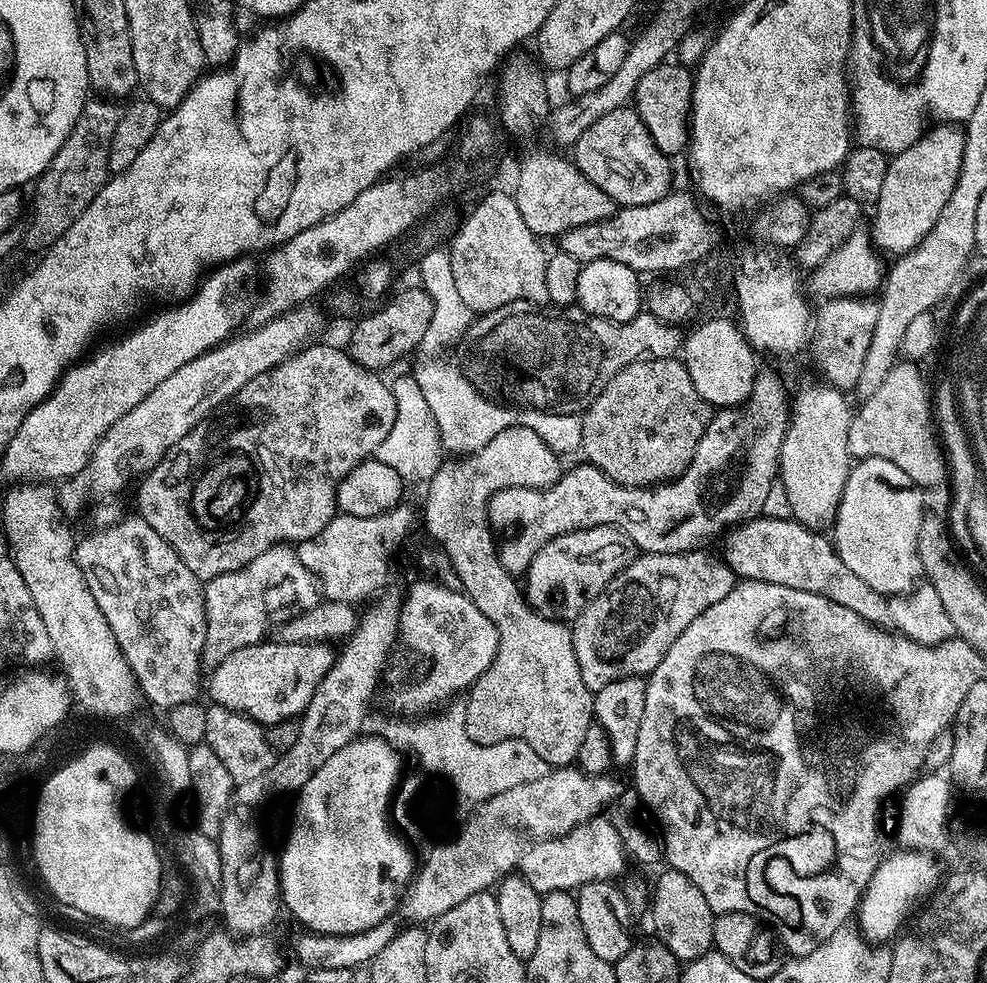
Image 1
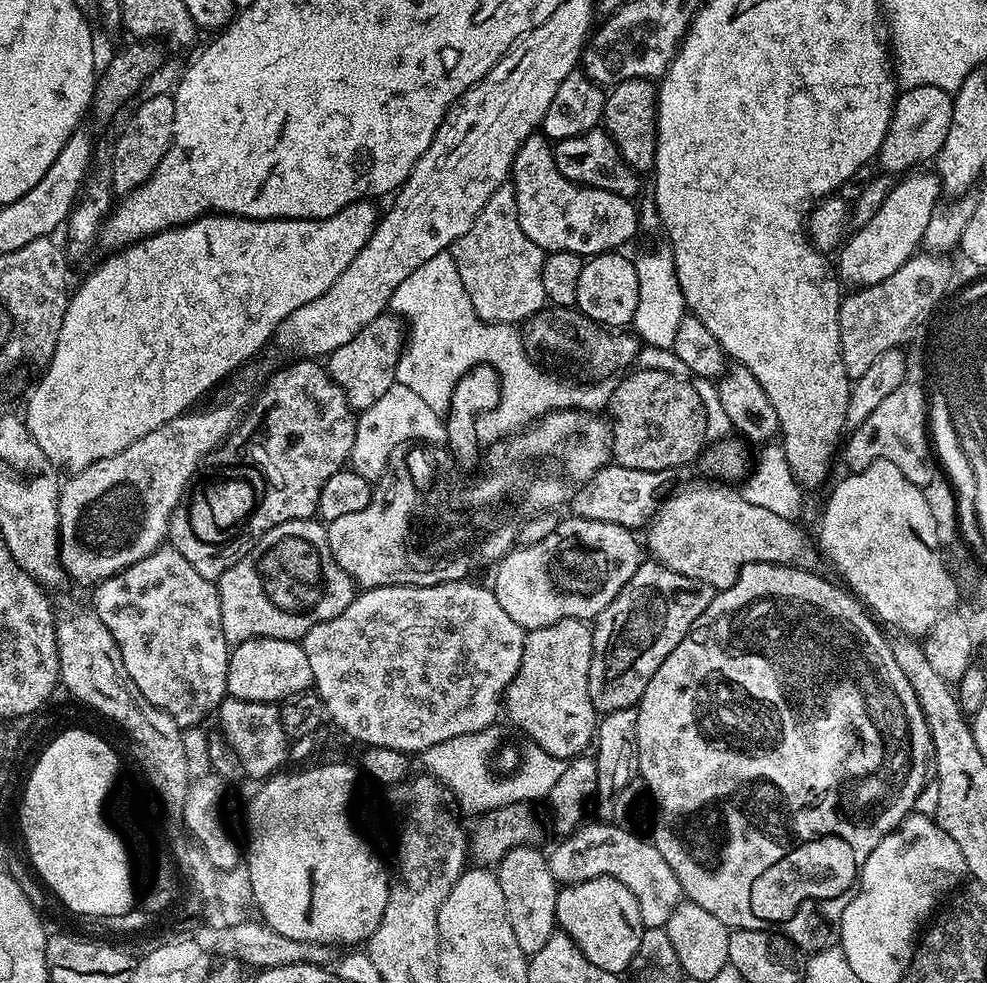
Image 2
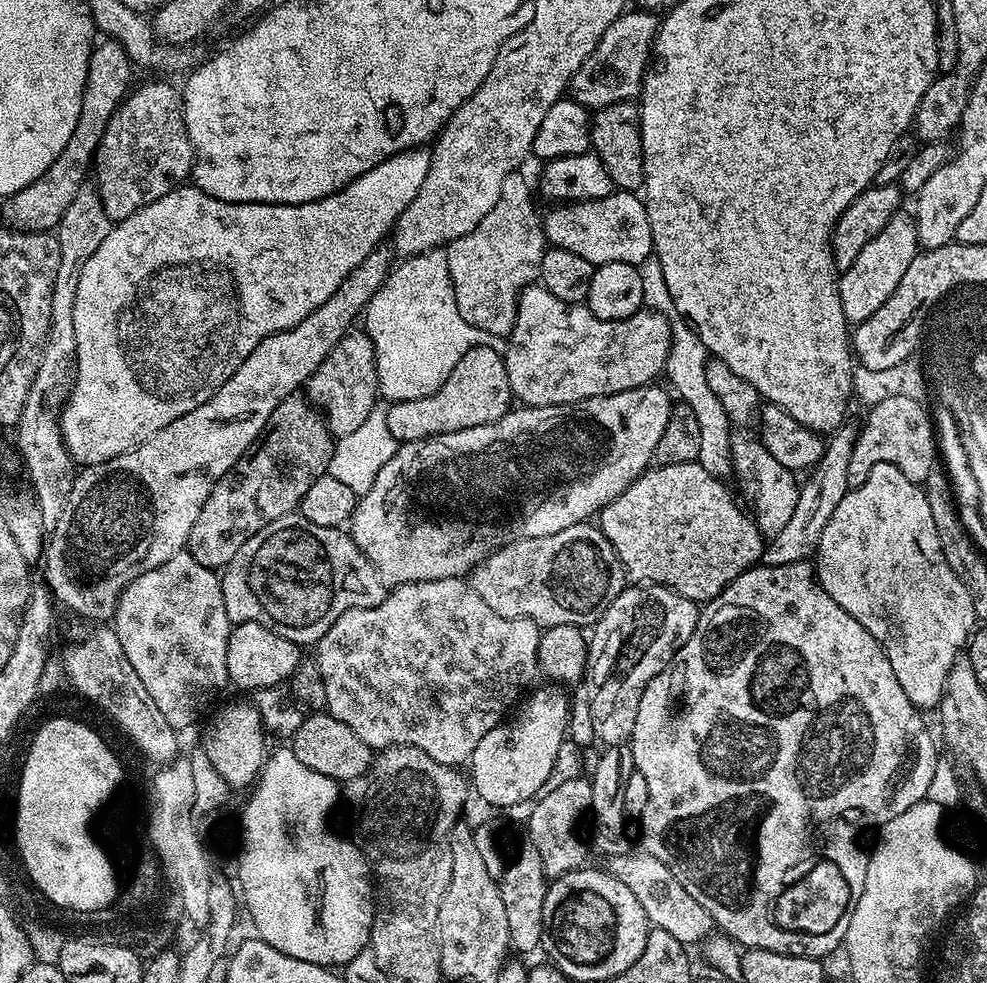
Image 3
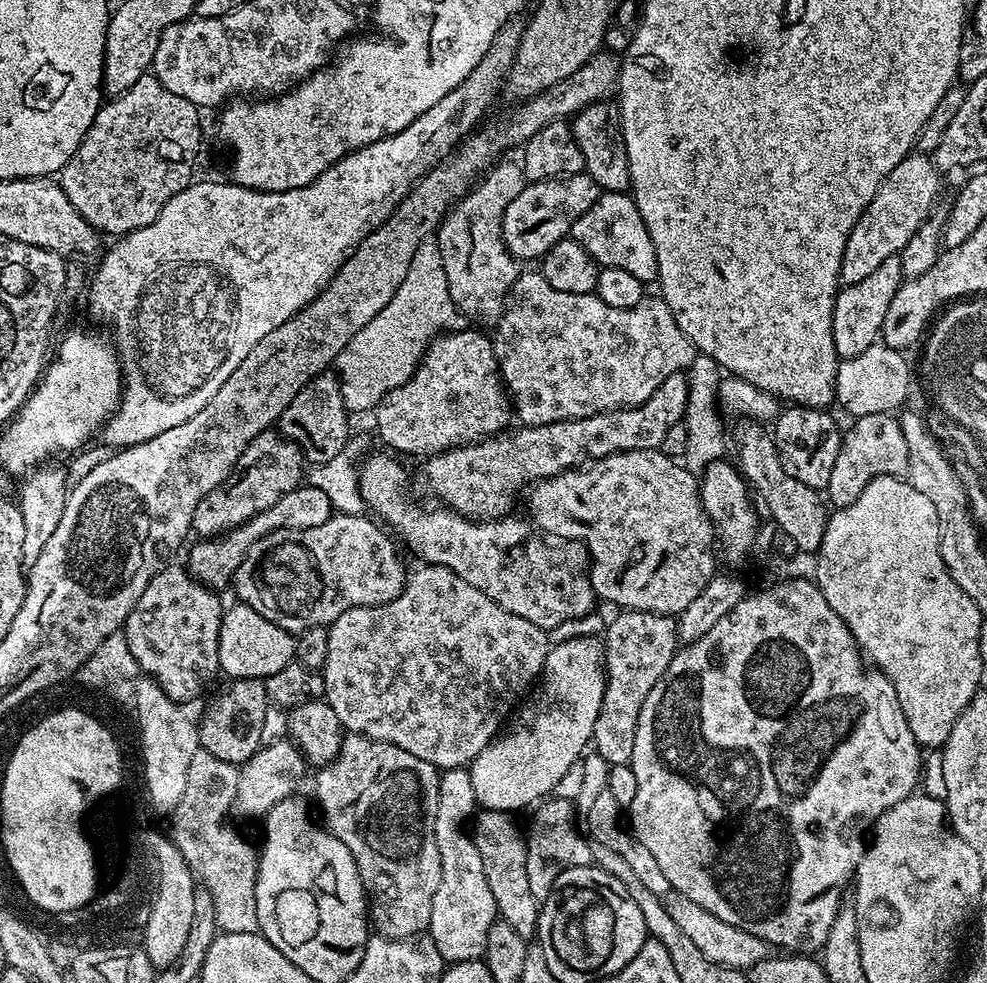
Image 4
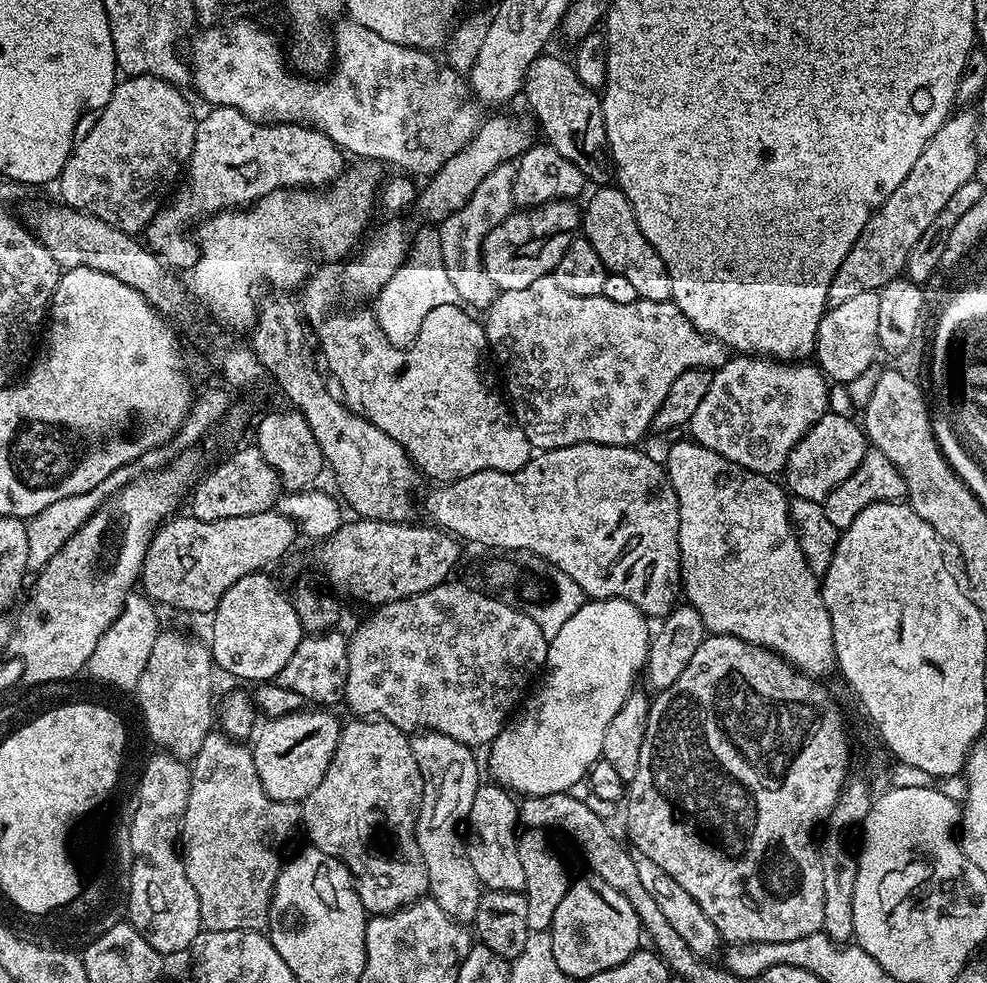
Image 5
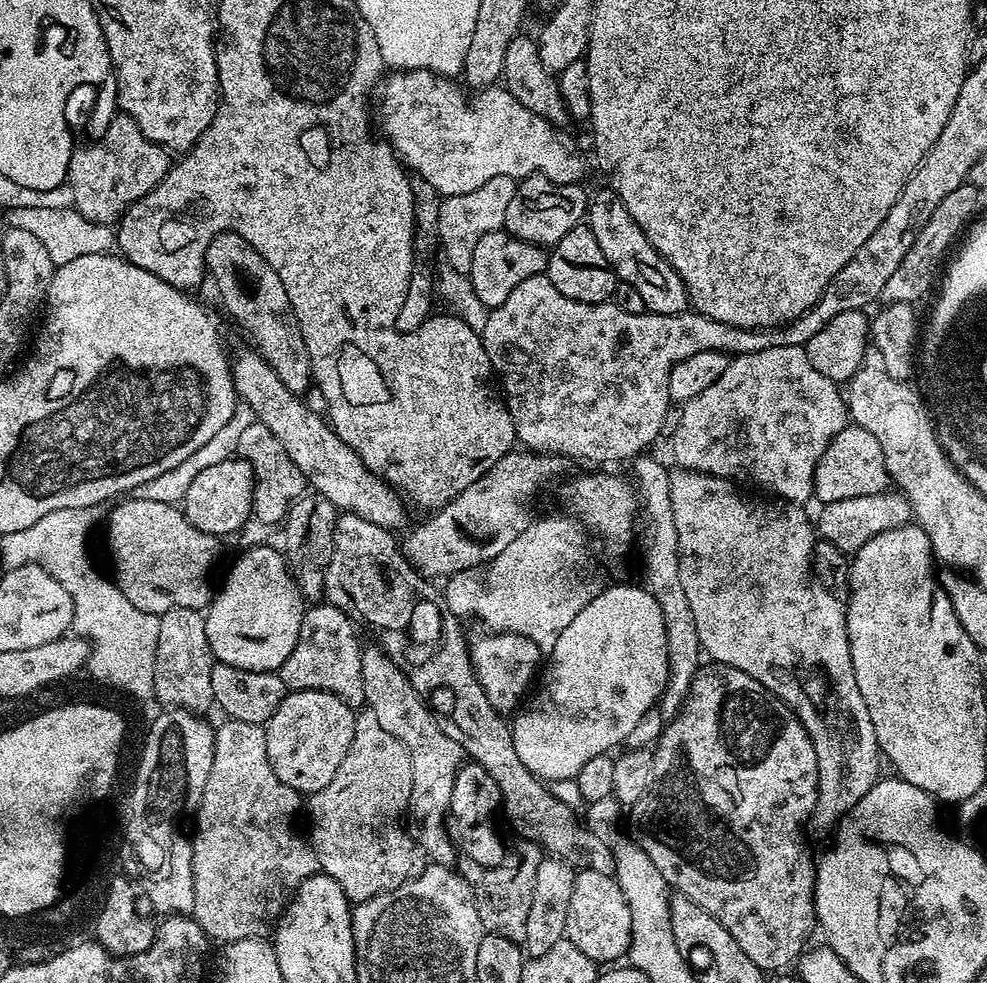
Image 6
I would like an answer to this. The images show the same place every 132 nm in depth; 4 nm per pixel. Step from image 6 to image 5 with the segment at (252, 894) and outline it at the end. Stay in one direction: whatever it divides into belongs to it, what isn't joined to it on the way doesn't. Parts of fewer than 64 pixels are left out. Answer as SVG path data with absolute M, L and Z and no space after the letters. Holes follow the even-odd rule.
M220 730L206 734L195 759L191 761L190 798L186 802L182 827L178 836L182 841L182 859L186 878L198 894L201 925L209 932L246 930L264 932L268 926L268 911L272 905L272 891L280 869L286 863L283 844L288 844L301 827L300 804L270 798L262 790L258 766L254 766L252 749L247 743L225 736Z

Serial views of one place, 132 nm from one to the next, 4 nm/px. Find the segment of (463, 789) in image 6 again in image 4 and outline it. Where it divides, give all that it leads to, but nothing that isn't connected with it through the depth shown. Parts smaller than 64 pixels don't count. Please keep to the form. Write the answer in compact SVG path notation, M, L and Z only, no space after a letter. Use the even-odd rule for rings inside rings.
M480 810L470 824L470 835L482 854L482 870L486 870L486 882L494 894L499 919L504 920L525 938L536 935L540 904L530 894L530 882L526 878L526 836L516 825L517 817L498 810Z

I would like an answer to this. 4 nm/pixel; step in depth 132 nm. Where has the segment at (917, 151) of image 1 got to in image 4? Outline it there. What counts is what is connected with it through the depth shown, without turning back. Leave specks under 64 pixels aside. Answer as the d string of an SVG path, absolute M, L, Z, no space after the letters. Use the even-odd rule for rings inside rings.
M899 256L886 258L870 278L862 278L862 282L841 287L836 293L834 314L832 315L832 337L834 350L840 360L858 357L881 339L882 322L886 322L886 310L890 310L890 302L894 302L894 294L898 294L900 285L906 277Z

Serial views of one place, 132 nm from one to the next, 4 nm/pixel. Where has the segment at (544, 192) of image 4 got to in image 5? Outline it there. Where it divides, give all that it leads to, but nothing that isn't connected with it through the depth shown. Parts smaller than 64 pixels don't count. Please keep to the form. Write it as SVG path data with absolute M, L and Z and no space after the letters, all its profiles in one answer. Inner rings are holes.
M555 200L537 208L514 210L486 234L482 262L497 290L523 290L538 282L538 278L555 273L566 246L582 228L582 212L576 206L571 200Z

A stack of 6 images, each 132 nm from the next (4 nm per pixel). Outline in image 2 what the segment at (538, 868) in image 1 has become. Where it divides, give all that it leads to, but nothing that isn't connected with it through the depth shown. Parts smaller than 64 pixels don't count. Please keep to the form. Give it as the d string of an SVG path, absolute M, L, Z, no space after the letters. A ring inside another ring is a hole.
M585 822L575 832L567 833L561 844L547 853L546 859L550 874L555 878L557 885L577 884L590 878L609 876L634 894L638 902L638 910L645 928L663 928L671 916L671 912L682 901L682 893L678 878L674 878L674 870L666 863L666 858L658 854L652 845L651 839L635 836L627 832L627 827L619 823L591 824Z

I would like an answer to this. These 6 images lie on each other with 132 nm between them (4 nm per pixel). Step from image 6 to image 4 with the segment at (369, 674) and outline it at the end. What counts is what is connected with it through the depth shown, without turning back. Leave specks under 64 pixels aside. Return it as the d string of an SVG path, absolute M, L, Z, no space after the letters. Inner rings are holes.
M467 767L441 771L434 838L440 847L442 882L438 882L438 890L434 890L434 906L430 910L430 922L426 932L436 944L438 954L442 954L448 964L481 959L486 950L486 934L490 934L490 926L498 919L494 894L490 891L490 882L486 882L486 870L482 870L482 854L478 854L478 846L473 842L468 829L477 808L471 771Z

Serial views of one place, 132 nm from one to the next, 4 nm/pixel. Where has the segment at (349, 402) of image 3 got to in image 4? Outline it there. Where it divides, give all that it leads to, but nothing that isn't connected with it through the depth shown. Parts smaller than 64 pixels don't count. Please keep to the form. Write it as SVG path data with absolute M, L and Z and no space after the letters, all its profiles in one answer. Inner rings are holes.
M321 374L315 376L302 390L298 390L298 394L294 394L294 402L282 410L278 431L285 440L298 445L304 453L305 461L313 466L329 462L346 446L350 437L348 419L350 413L344 405L339 379L332 374Z

